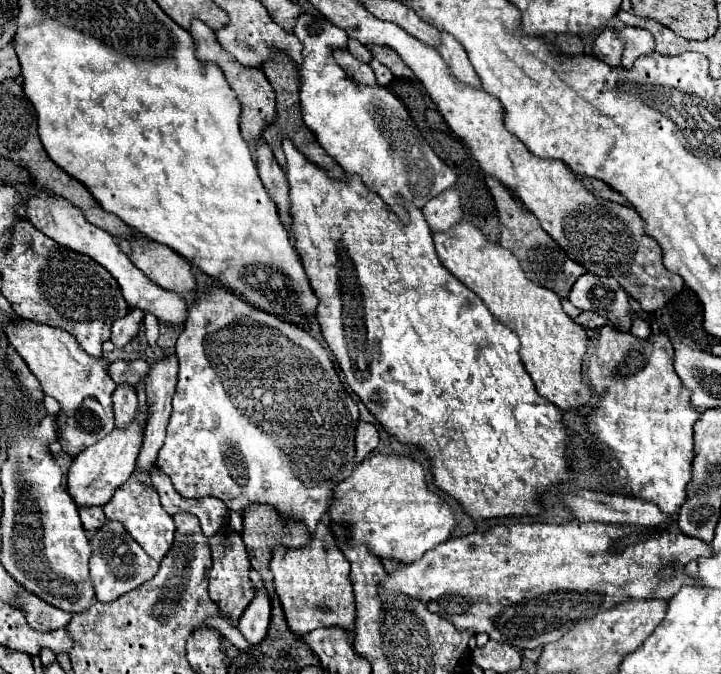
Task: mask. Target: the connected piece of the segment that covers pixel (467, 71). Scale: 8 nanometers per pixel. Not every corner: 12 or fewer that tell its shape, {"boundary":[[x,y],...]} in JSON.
{"boundary":[[441,33],[439,55],[451,73],[469,87],[481,79],[465,49],[449,33]]}

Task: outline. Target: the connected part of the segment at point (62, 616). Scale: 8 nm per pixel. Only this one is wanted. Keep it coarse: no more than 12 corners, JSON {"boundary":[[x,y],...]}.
{"boundary":[[23,591],[17,607],[31,629],[65,629],[71,613]]}

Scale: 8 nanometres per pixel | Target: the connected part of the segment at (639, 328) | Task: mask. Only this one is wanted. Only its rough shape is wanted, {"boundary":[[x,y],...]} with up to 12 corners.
{"boundary":[[635,313],[631,333],[647,339],[651,327],[641,315]]}

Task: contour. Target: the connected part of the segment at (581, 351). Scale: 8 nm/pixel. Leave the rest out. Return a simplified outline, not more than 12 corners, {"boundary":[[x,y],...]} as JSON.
{"boundary":[[471,223],[433,233],[443,267],[517,333],[537,393],[585,405],[589,337],[559,295]]}

